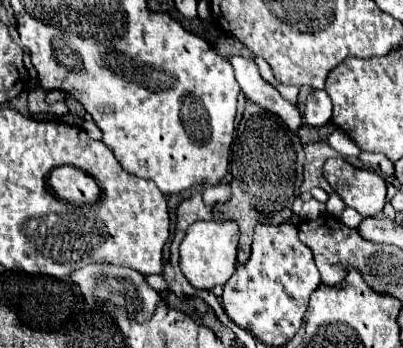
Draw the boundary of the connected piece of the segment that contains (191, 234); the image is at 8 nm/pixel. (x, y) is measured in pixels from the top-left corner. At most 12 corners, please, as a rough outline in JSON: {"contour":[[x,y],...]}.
{"contour":[[194,222],[180,268],[194,288],[224,286],[236,270],[238,224]]}

